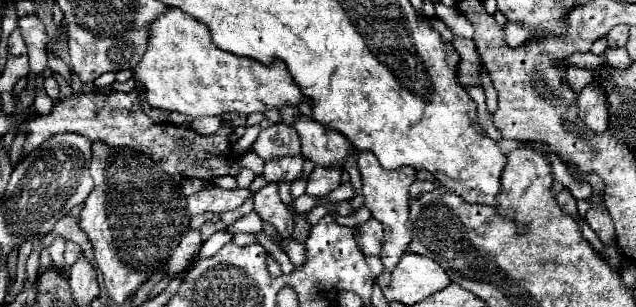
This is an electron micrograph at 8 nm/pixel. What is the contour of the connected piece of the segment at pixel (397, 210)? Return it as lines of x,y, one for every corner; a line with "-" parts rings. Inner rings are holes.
359,152
357,154
357,166
363,178
361,192
365,196
365,206
371,210
373,218
377,218
385,228
385,242
381,250
381,260
387,270
393,270
399,262
399,258
405,254
405,246
411,242
411,220
409,220
409,186
415,180
415,170
411,166
397,168
397,170
385,170
377,162
373,152

